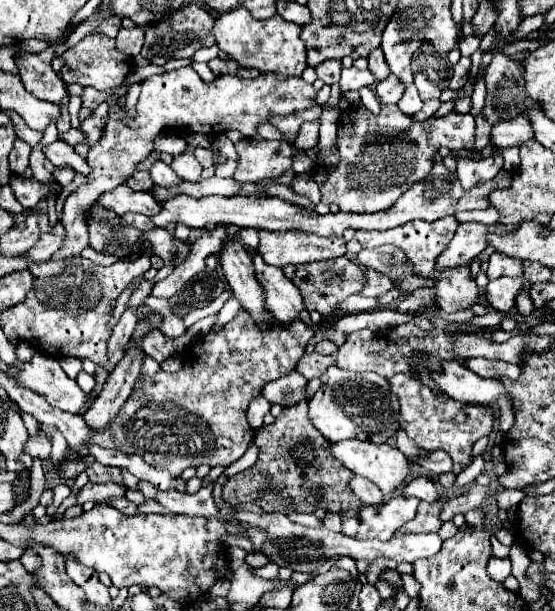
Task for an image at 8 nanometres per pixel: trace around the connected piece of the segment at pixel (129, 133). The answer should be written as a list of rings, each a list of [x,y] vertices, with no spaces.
[[[192,66],[166,72],[162,76],[150,76],[142,82],[142,92],[136,104],[136,116],[130,116],[124,110],[124,118],[118,118],[116,112],[108,112],[108,122],[98,144],[88,152],[90,174],[86,184],[66,198],[62,226],[66,228],[64,246],[52,256],[62,260],[68,256],[80,254],[88,246],[88,220],[86,210],[98,200],[106,190],[124,184],[132,172],[138,170],[138,164],[144,162],[154,150],[156,138],[164,130],[178,132],[200,132],[200,134],[222,134],[228,130],[238,130],[244,138],[254,138],[258,126],[270,122],[276,116],[290,116],[304,112],[316,104],[316,88],[304,82],[298,76],[280,80],[276,74],[260,74],[258,78],[246,80],[240,76],[218,76],[212,82],[204,82]]]

